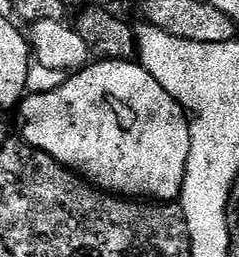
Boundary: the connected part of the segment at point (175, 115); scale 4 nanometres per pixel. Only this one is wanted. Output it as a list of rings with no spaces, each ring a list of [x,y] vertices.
[[[92,62],[68,74],[61,86],[40,95],[28,94],[18,104],[18,111],[23,122],[23,142],[49,153],[49,157],[82,175],[88,183],[120,197],[138,197],[143,201],[175,201],[182,196],[191,144],[189,116],[138,62]]]

